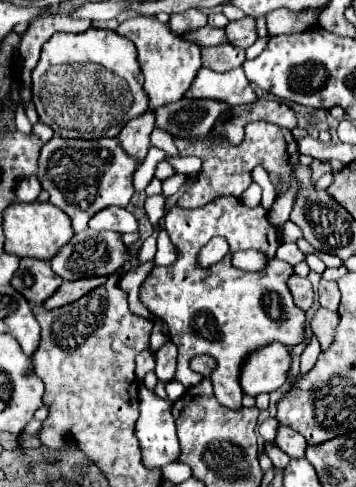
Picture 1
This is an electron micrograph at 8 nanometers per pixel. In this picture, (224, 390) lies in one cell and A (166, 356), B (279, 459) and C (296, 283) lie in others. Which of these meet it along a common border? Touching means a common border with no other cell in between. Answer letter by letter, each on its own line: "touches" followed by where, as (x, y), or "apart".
A: touches (176, 358)
B: apart
C: touches (291, 294)

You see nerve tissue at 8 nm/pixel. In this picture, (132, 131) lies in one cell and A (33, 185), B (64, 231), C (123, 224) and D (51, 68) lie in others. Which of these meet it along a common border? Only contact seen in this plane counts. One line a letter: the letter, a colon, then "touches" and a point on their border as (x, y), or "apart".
A: apart
B: apart
C: apart
D: touches (130, 119)

